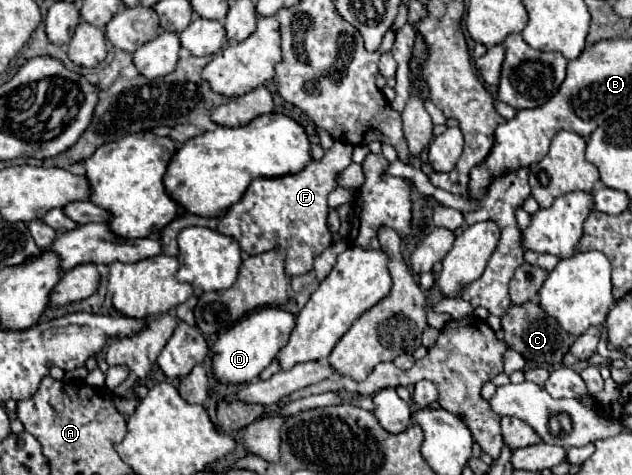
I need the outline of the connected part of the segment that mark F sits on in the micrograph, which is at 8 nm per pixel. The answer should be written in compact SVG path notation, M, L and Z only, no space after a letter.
M334 141L332 149L324 153L322 161L310 161L310 165L296 175L254 179L242 199L228 207L228 211L218 219L218 231L234 237L240 243L240 249L248 255L284 247L288 251L286 275L306 275L314 269L316 257L332 243L326 223L328 195L338 187L336 173L352 163L352 151L354 147L350 143Z

